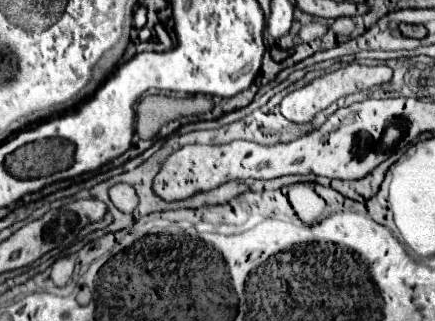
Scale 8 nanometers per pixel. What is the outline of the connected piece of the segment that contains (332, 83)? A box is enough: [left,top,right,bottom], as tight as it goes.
[280,65,392,123]

